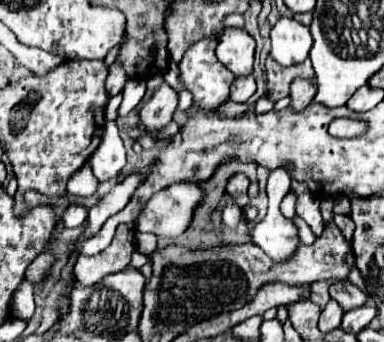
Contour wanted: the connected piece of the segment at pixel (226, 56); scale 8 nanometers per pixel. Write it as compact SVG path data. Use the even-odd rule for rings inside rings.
M226 28L220 36L216 48L218 60L230 68L236 76L252 74L252 60L254 60L254 38L240 28Z

